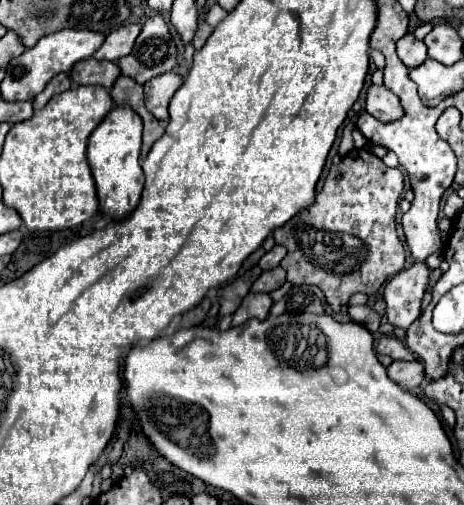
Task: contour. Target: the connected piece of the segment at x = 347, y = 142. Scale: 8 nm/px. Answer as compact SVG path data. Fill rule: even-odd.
M349 123L349 125L343 129L343 139L341 139L341 145L339 145L339 155L347 155L347 153L353 149L353 129L355 129L353 123Z

